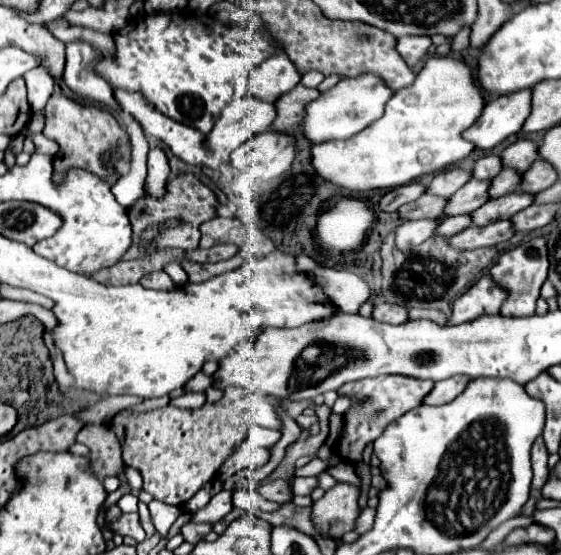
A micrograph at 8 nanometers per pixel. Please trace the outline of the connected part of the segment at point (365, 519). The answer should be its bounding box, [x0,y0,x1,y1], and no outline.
[355,507,375,535]

